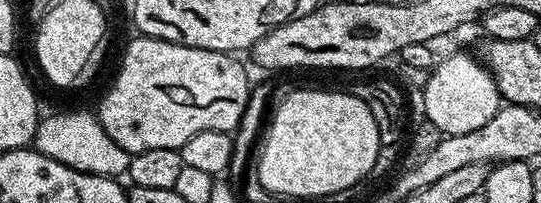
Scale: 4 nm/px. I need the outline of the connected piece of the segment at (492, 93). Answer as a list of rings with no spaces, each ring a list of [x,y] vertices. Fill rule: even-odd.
[[[454,54],[437,63],[430,71],[430,78],[421,91],[422,102],[426,105],[425,121],[441,130],[443,135],[472,132],[480,124],[488,124],[500,108],[498,86],[490,71],[481,61],[469,58],[466,54]]]

